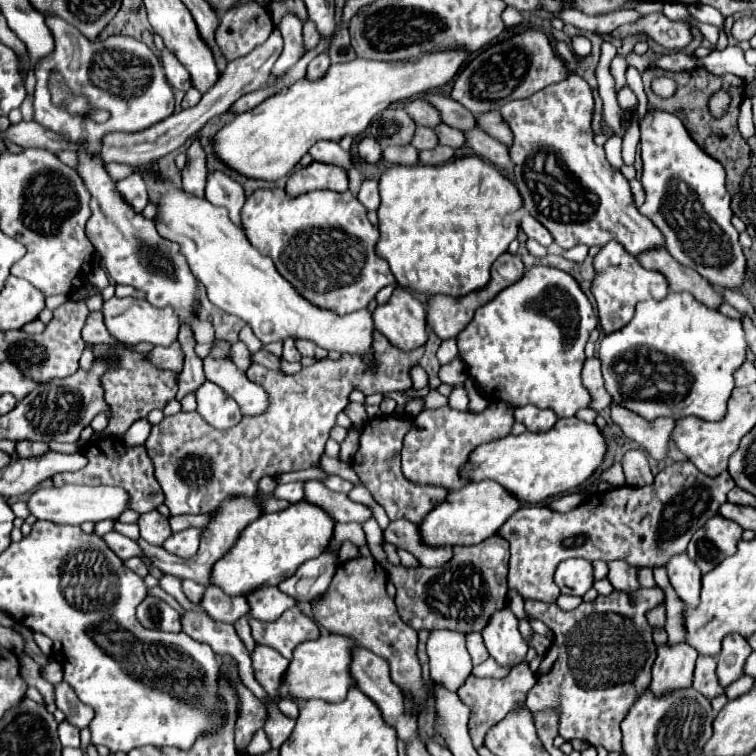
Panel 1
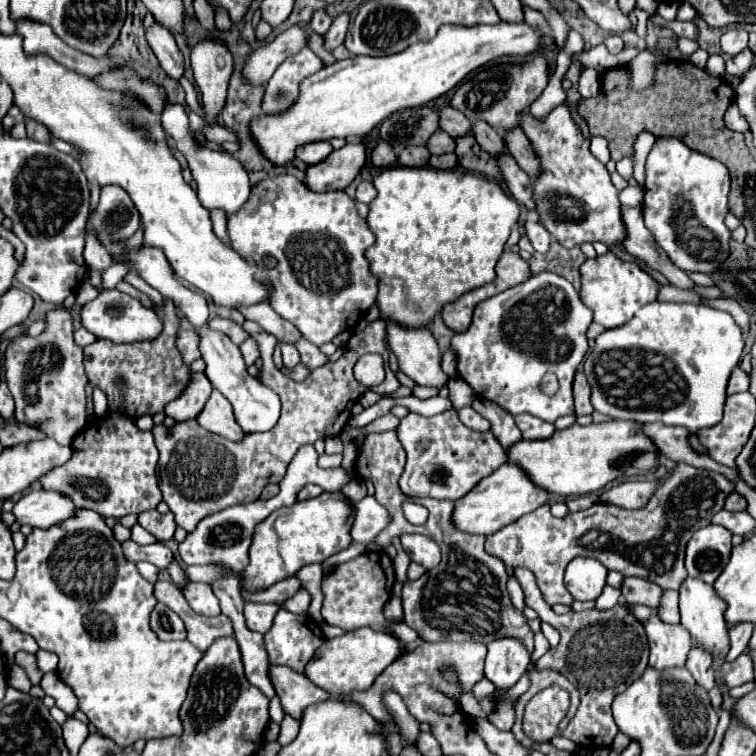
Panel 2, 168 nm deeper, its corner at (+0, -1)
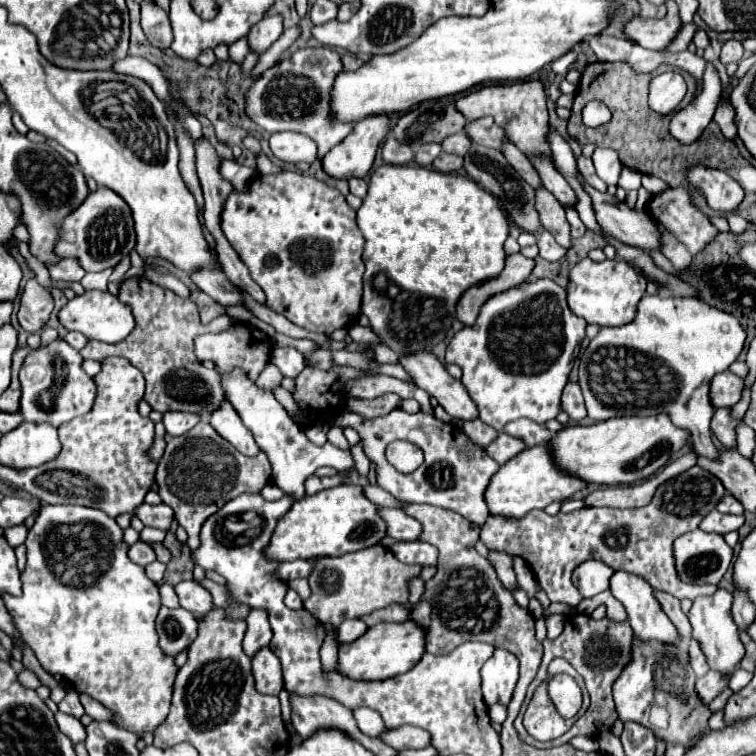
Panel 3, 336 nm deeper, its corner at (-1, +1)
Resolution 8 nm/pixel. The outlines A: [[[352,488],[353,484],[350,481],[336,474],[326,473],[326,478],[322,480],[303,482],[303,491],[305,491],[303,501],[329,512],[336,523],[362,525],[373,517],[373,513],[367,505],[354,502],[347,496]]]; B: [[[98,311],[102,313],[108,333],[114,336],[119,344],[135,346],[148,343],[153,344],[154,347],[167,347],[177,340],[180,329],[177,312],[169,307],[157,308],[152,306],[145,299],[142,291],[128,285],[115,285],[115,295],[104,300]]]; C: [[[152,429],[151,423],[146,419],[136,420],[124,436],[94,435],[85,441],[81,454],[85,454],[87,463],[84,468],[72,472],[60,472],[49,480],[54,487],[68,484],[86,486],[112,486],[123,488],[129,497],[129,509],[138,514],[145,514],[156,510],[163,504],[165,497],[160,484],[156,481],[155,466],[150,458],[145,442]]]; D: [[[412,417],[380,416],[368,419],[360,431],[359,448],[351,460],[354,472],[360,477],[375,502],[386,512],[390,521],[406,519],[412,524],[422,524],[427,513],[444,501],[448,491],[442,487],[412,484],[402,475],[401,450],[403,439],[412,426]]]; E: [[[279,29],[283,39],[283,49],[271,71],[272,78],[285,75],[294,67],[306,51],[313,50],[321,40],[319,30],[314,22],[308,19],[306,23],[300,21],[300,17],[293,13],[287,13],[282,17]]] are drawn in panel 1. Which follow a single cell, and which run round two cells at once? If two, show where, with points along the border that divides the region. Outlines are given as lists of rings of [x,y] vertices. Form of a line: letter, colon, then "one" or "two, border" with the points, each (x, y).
A: two, border (321, 480), (333, 491), (346, 494)
B: two, border (114, 295), (129, 296), (144, 299)
C: two, border (121, 436), (121, 439), (127, 445), (144, 444)
D: one
E: two, border (303, 23), (302, 41), (305, 51)

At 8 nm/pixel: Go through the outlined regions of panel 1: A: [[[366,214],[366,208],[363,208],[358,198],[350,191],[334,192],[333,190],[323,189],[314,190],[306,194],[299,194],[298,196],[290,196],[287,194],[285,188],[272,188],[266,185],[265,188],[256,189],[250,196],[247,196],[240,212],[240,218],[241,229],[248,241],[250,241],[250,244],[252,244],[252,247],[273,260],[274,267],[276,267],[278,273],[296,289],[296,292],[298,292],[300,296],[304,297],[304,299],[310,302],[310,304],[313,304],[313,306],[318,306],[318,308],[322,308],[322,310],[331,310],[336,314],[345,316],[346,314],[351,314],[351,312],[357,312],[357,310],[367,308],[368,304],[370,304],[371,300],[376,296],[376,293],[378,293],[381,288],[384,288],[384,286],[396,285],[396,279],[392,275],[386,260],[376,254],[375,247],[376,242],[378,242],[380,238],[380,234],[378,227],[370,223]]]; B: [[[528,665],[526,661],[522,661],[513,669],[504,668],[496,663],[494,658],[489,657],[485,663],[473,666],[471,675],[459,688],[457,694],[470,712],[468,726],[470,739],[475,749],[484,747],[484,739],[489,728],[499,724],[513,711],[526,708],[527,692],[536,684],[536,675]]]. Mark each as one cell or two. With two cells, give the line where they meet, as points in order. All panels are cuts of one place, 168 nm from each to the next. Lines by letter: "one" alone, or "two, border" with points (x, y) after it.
A: one
B: two, border (510, 669), (499, 678), (482, 678), (471, 675)

